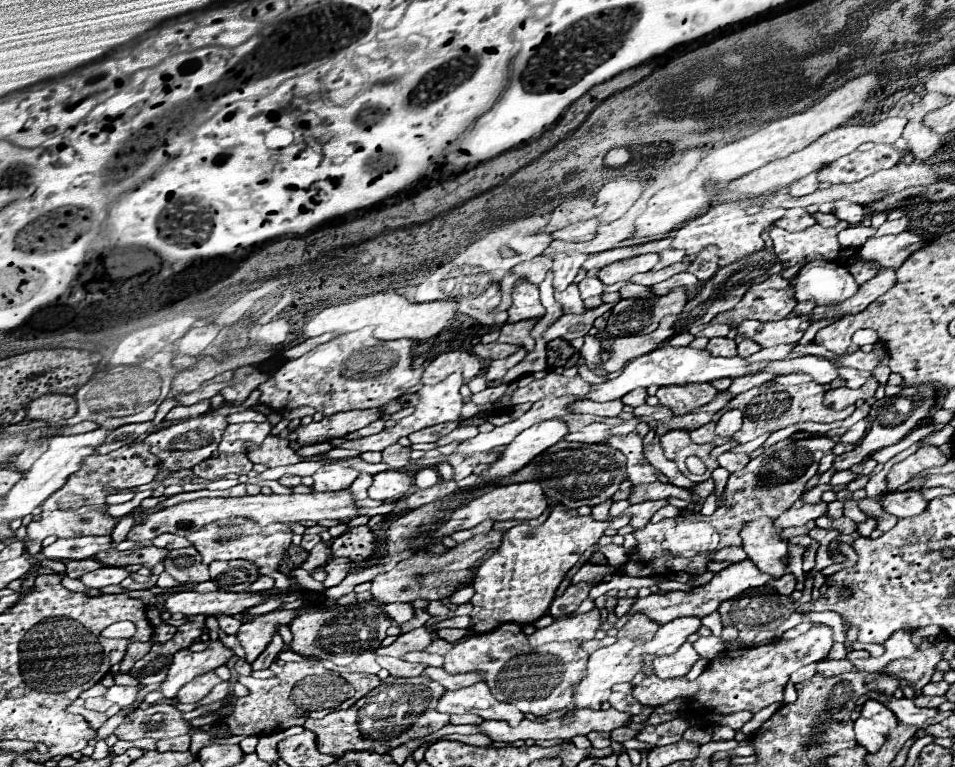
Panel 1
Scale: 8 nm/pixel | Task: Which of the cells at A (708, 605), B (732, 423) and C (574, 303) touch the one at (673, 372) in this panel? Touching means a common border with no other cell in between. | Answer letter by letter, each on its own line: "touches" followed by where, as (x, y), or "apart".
A: apart
B: apart
C: apart

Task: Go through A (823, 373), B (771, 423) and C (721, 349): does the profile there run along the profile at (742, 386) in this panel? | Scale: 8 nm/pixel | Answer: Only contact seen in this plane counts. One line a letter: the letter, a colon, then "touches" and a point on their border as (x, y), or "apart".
A: touches (772, 372)
B: touches (752, 387)
C: apart

